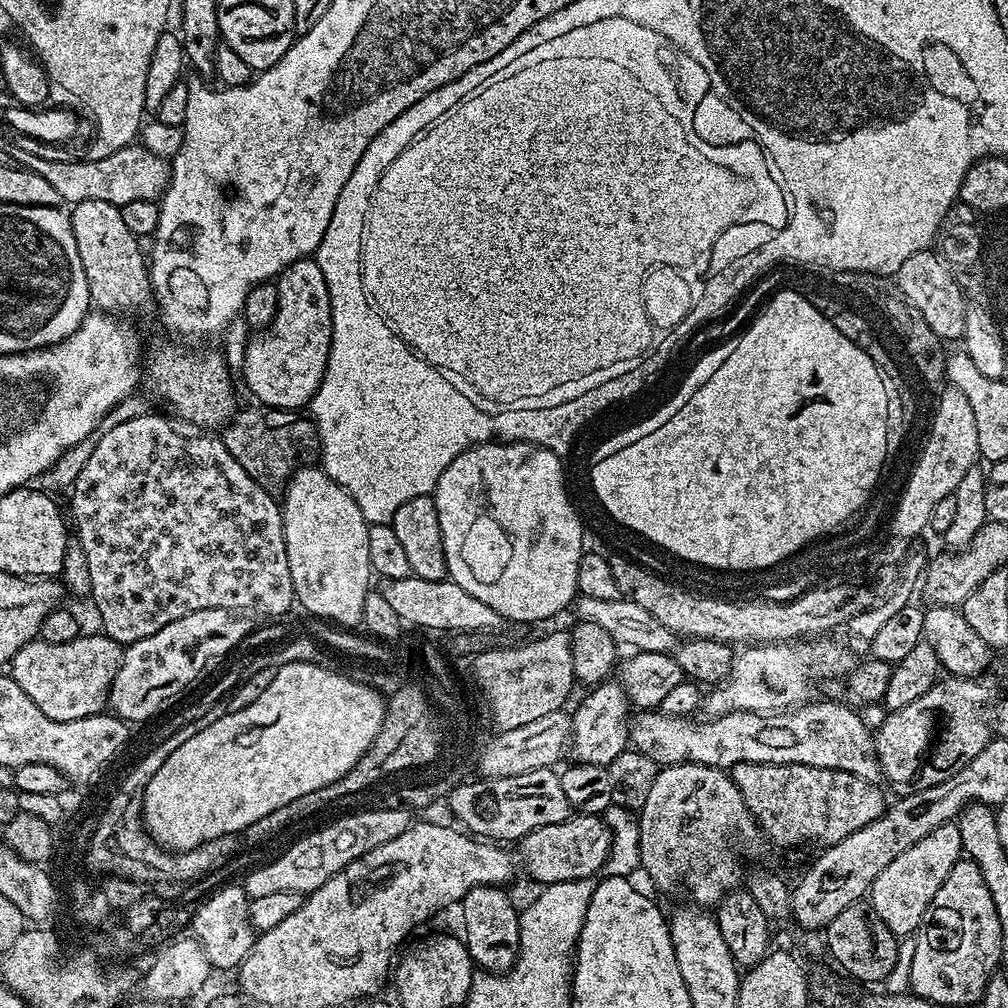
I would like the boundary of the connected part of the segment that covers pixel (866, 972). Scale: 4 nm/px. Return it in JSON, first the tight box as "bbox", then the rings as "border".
{"bbox":[826,902,900,986],"border":[[[861,902],[846,906],[834,922],[830,922],[826,929],[826,952],[836,959],[836,964],[844,972],[849,972],[856,980],[861,980],[864,986],[876,986],[879,982],[887,981],[890,970],[894,970],[894,962],[898,962],[898,946],[900,940],[878,918],[871,903]]]}

